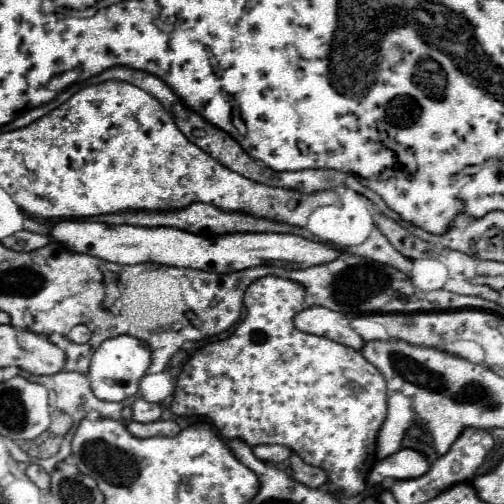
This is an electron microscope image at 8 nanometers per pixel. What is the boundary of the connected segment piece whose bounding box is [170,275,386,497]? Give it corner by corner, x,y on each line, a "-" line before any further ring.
268,275
268,277
256,279
246,289
244,305
246,305
248,313
246,313
244,321
238,323
238,327
234,329
234,333
228,339
206,343
204,347
200,347
184,363
182,373
178,375
178,381
176,381
176,391
174,391
174,399
172,399
170,409
178,417
192,417
192,419
204,419
204,421
208,421
224,439
242,439
250,447
264,445
264,443
284,445
284,447
292,449
296,455
300,455
304,463
314,465
314,467
322,467
328,473
330,483
336,483
340,479
340,493
344,497
354,497
354,495
358,495
358,493
362,493
366,489
368,473
370,473
373,465
376,465
376,437
378,437
378,431
380,431
380,427
382,427
382,423
386,419
386,383
384,383
384,377
380,375
380,371
372,363
368,363
360,351
344,347
344,345
340,345
340,343
336,343
336,341
332,341
328,337
316,337
316,335
302,333
302,331
298,331
292,325
294,315
300,313
306,307
304,293
306,293
304,285
300,285
300,283
296,283
292,279
282,279
282,277
276,277
276,275

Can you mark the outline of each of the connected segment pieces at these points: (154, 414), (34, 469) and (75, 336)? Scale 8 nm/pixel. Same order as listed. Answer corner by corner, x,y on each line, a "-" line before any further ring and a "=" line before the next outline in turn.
136,399
132,405
132,421
152,423
160,419
160,407
156,403
148,403
144,399
=
28,465
26,475
28,475
30,481
36,483
42,491
48,491
48,489
50,489
50,475
48,475
40,465
=
76,325
70,333
68,333
68,339
72,341
72,343
88,343
88,339
90,339
90,329
86,327
86,325

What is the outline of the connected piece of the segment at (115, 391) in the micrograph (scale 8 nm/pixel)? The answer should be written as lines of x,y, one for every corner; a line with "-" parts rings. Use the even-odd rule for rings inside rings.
118,335
112,339
106,339
92,355
88,379
92,385
92,391
102,401
124,401
138,391
140,379
146,375
148,367
152,363
152,353
148,349
146,341
140,341
132,335

